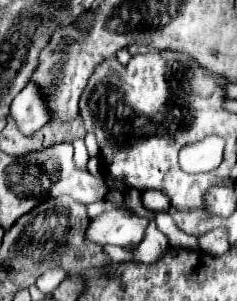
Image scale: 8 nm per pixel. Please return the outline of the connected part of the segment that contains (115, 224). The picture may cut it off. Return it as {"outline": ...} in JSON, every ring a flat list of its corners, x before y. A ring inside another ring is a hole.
{"outline":[[117,210,105,212,91,220,91,224,87,228,87,238,93,242,101,242,101,244,135,248,143,240,149,222,151,222,149,218,137,216,137,214,127,216]]}

